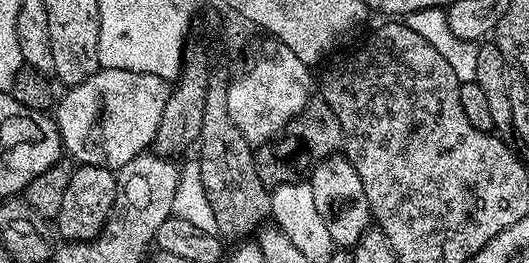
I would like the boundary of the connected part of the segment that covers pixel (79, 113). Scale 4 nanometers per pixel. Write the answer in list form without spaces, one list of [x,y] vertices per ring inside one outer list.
[[[101,68],[91,78],[72,85],[65,97],[55,104],[55,119],[61,135],[61,147],[78,165],[90,164],[100,168],[119,170],[131,162],[131,158],[140,156],[152,145],[155,134],[159,130],[159,122],[163,118],[163,106],[171,91],[170,81],[159,78],[155,74],[143,74],[131,70],[115,70]]]

